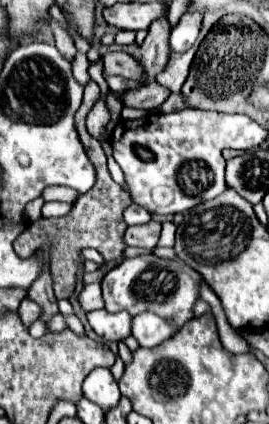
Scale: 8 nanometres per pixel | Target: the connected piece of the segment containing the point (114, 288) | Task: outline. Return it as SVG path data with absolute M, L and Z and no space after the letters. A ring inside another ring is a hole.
M143 254L137 258L123 260L119 266L109 270L101 282L105 310L109 312L127 310L131 316L137 316L141 312L155 312L167 322L173 322L177 330L179 326L183 326L193 318L193 306L199 300L199 286L201 286L201 274L197 280L193 274L181 272L179 264L157 258L153 254Z

